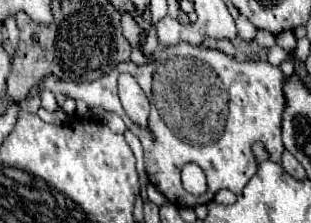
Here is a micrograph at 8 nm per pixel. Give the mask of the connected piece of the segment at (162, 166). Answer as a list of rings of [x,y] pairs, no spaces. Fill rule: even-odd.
[[[178,43],[178,45],[166,47],[156,59],[152,59],[146,65],[138,67],[130,61],[118,63],[118,67],[114,67],[110,73],[102,75],[100,79],[92,83],[62,83],[60,79],[44,79],[40,85],[40,91],[50,89],[52,93],[64,93],[72,99],[82,99],[86,101],[90,109],[102,107],[104,111],[118,113],[124,119],[126,127],[142,141],[144,165],[146,165],[150,183],[154,183],[158,191],[162,191],[172,205],[196,207],[196,205],[210,203],[220,189],[230,189],[236,195],[242,193],[242,189],[256,175],[256,169],[258,169],[252,157],[252,151],[250,151],[252,143],[256,141],[266,143],[266,149],[270,151],[270,159],[280,163],[280,157],[284,153],[284,147],[282,147],[282,111],[286,109],[284,83],[286,83],[286,75],[280,71],[280,67],[272,67],[268,61],[240,63],[234,57],[228,57],[216,49],[208,49],[202,45],[190,45],[190,43]],[[120,73],[130,73],[138,81],[138,85],[144,89],[146,97],[150,99],[150,119],[148,119],[150,131],[144,131],[138,125],[134,125],[124,113],[118,101],[118,93],[116,93],[116,79]],[[184,163],[196,163],[206,173],[208,191],[204,195],[196,197],[182,187],[180,169],[184,167]]]

